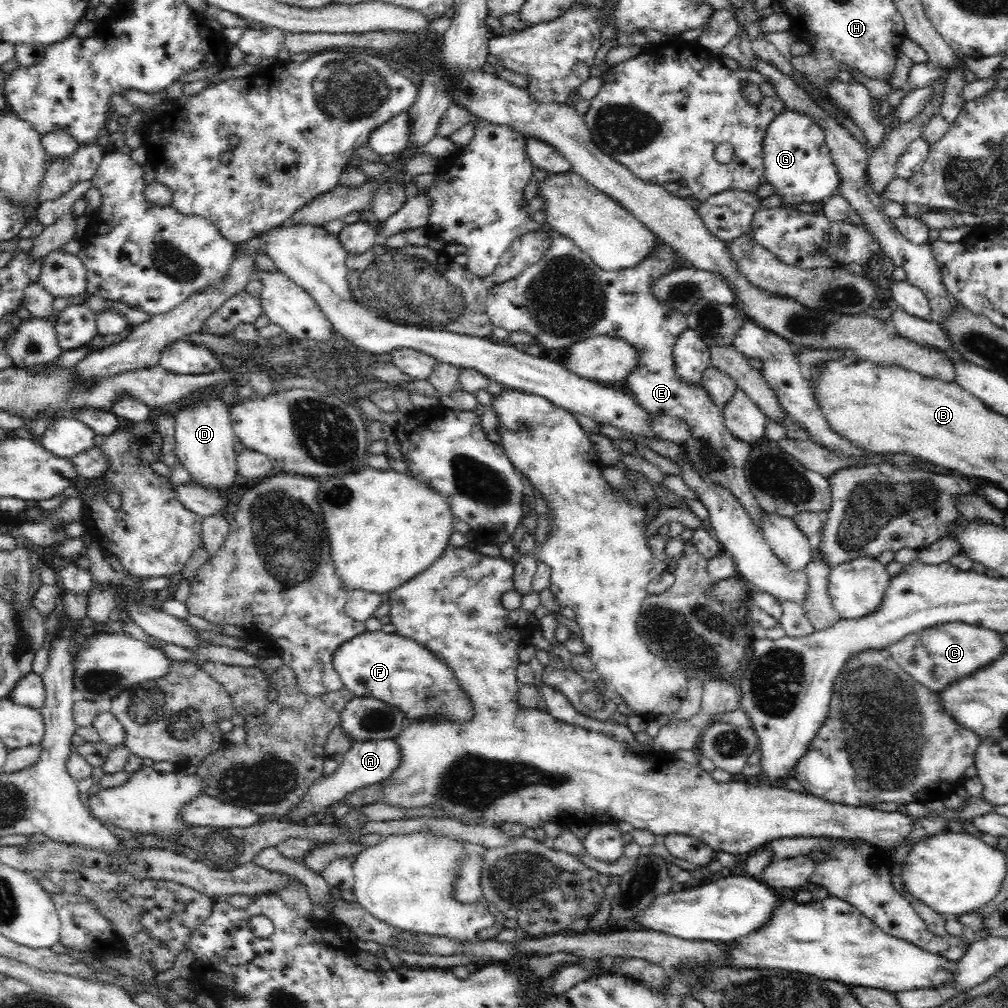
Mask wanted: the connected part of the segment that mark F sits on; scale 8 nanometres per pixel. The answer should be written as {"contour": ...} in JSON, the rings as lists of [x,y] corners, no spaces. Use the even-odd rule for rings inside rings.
{"contour":[[[382,630],[366,631],[363,634],[340,644],[332,654],[332,665],[342,681],[342,686],[354,693],[355,697],[372,697],[399,708],[405,720],[419,720],[420,718],[447,718],[455,722],[466,722],[472,719],[474,709],[472,700],[458,687],[456,676],[444,665],[434,653],[428,651],[418,641],[409,639],[396,633],[384,633]]]}

